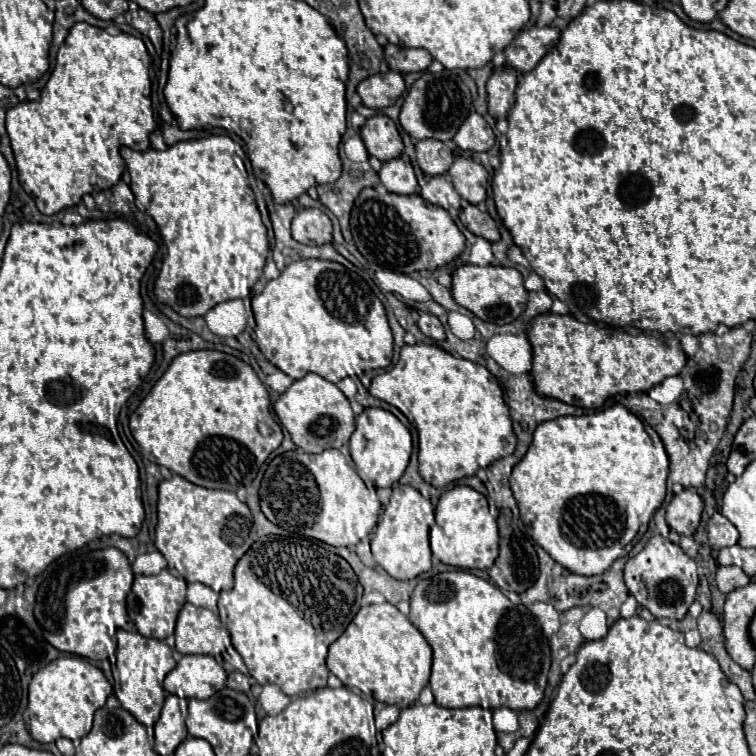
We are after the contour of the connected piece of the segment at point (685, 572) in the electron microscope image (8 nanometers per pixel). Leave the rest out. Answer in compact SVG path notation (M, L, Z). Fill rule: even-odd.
M660 534L652 536L646 542L644 550L626 562L624 582L626 582L626 588L630 594L636 596L636 590L632 590L632 588L634 586L638 588L640 580L644 582L644 586L648 590L648 602L644 608L650 610L650 614L654 618L682 620L688 614L690 604L696 600L696 588L698 588L696 562L690 556L686 556L678 544L672 544L668 538L662 538Z

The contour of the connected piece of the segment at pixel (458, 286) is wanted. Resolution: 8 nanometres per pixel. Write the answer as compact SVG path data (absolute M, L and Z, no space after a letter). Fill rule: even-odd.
M464 264L456 268L452 274L452 298L476 314L484 322L492 324L510 324L514 322L526 308L528 292L524 288L524 278L514 266L474 266Z

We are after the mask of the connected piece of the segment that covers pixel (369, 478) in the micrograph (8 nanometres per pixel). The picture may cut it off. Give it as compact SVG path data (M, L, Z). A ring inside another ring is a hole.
M364 408L364 412L356 418L356 430L350 437L349 451L356 472L371 492L371 485L387 488L400 480L412 454L412 436L392 412L382 408Z

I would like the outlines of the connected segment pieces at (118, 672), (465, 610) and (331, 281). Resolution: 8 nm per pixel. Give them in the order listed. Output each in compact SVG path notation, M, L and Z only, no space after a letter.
M118 629L116 642L116 665L112 667L113 694L120 700L122 708L132 712L132 716L136 716L136 720L146 726L148 739L153 743L154 728L152 726L160 718L160 710L162 710L166 698L162 680L176 666L176 660L166 642L154 640L154 638L144 638L138 632Z
M448 570L432 578L420 580L410 598L410 622L422 632L434 650L434 664L430 675L430 688L436 704L444 708L468 708L480 706L484 709L512 708L512 710L534 710L544 698L544 688L550 670L550 644L542 630L536 626L532 614L522 604L512 604L498 586L466 572Z
M298 260L288 264L276 280L270 280L262 294L252 297L255 318L255 341L266 358L290 378L298 380L314 372L328 382L340 382L352 366L359 377L374 368L386 368L392 362L392 332L386 310L372 288L356 272L350 272L338 262L328 260Z

